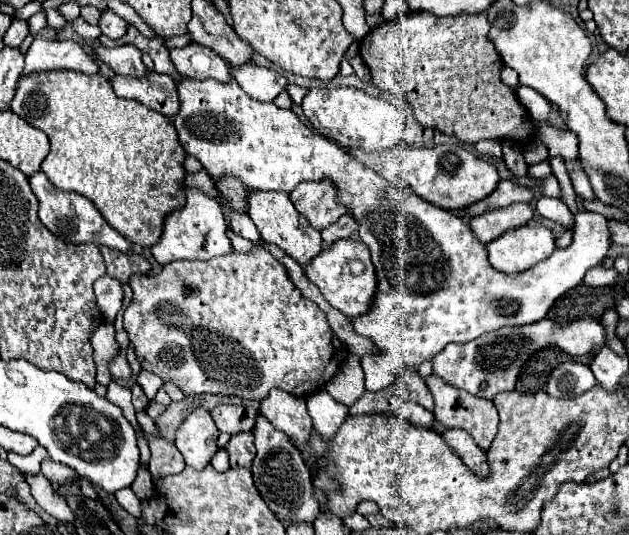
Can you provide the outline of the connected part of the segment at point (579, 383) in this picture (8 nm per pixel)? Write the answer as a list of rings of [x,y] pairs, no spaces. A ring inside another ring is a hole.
[[[561,363],[559,367],[553,369],[549,383],[547,383],[547,393],[553,397],[577,397],[589,391],[589,387],[595,385],[595,377],[591,369],[583,363]]]

